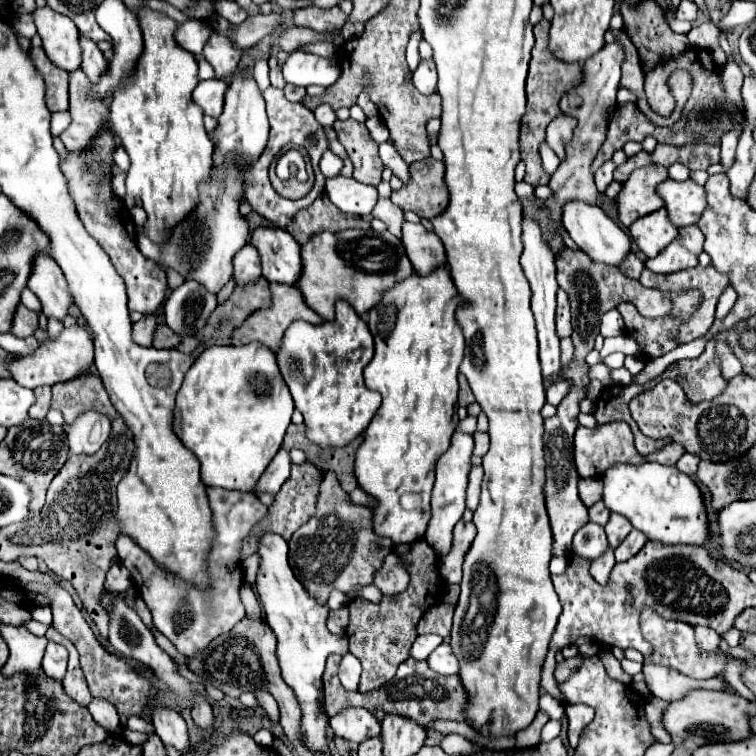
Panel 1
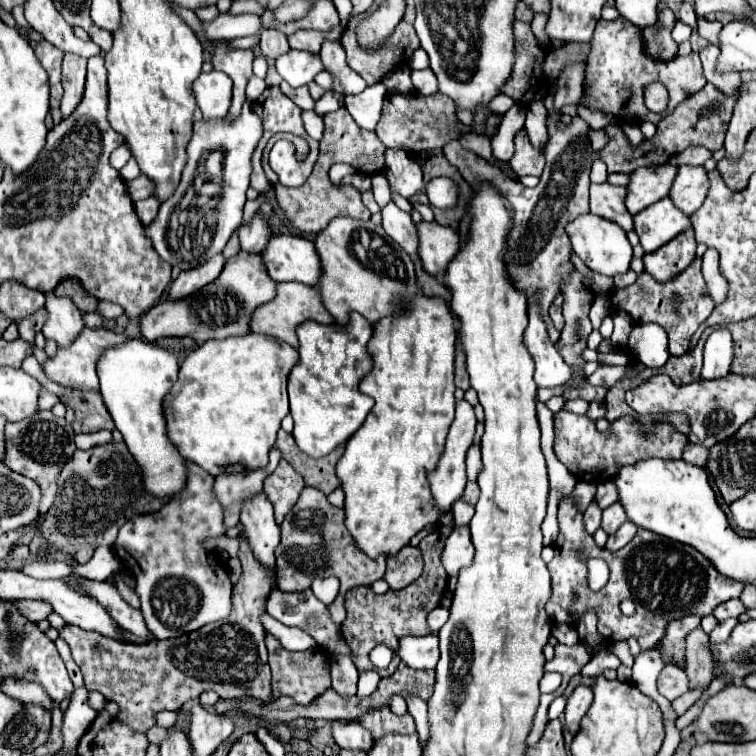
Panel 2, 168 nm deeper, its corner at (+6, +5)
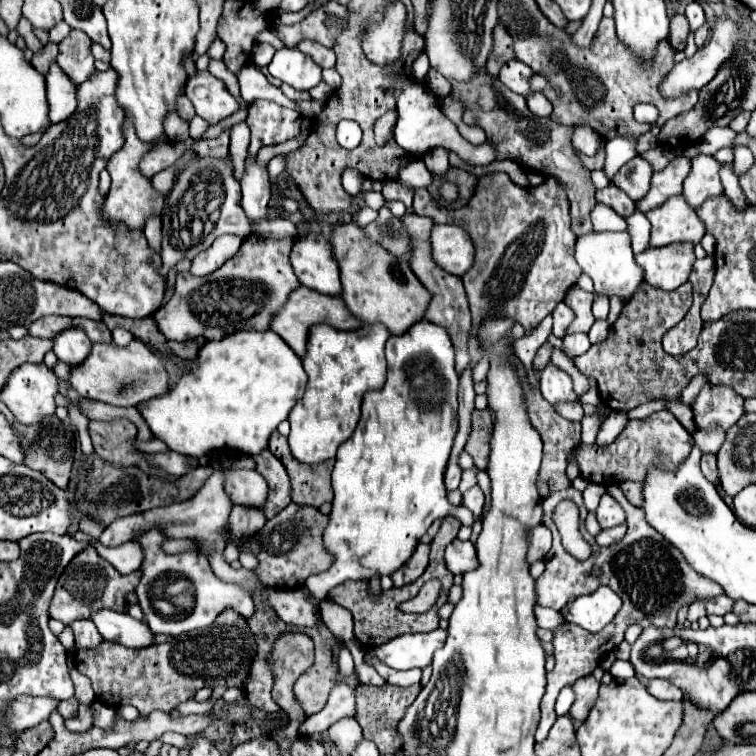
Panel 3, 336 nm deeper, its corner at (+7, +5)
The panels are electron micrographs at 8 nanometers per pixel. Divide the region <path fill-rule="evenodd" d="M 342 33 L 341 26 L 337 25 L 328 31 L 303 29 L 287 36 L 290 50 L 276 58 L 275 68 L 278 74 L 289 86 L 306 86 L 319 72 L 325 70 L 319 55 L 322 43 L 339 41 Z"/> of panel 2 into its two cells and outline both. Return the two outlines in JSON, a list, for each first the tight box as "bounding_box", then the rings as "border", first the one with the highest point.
[{"bounding_box":[288,25,342,54],"border":[[[337,25],[328,31],[319,31],[311,29],[303,29],[294,32],[288,37],[288,45],[290,49],[298,51],[312,52],[313,54],[319,54],[322,43],[327,41],[339,41],[342,36],[342,28]]]},{"bounding_box":[275,49,325,88],"border":[[[293,49],[276,58],[275,68],[282,79],[294,88],[306,86],[325,70],[319,54]]]}]

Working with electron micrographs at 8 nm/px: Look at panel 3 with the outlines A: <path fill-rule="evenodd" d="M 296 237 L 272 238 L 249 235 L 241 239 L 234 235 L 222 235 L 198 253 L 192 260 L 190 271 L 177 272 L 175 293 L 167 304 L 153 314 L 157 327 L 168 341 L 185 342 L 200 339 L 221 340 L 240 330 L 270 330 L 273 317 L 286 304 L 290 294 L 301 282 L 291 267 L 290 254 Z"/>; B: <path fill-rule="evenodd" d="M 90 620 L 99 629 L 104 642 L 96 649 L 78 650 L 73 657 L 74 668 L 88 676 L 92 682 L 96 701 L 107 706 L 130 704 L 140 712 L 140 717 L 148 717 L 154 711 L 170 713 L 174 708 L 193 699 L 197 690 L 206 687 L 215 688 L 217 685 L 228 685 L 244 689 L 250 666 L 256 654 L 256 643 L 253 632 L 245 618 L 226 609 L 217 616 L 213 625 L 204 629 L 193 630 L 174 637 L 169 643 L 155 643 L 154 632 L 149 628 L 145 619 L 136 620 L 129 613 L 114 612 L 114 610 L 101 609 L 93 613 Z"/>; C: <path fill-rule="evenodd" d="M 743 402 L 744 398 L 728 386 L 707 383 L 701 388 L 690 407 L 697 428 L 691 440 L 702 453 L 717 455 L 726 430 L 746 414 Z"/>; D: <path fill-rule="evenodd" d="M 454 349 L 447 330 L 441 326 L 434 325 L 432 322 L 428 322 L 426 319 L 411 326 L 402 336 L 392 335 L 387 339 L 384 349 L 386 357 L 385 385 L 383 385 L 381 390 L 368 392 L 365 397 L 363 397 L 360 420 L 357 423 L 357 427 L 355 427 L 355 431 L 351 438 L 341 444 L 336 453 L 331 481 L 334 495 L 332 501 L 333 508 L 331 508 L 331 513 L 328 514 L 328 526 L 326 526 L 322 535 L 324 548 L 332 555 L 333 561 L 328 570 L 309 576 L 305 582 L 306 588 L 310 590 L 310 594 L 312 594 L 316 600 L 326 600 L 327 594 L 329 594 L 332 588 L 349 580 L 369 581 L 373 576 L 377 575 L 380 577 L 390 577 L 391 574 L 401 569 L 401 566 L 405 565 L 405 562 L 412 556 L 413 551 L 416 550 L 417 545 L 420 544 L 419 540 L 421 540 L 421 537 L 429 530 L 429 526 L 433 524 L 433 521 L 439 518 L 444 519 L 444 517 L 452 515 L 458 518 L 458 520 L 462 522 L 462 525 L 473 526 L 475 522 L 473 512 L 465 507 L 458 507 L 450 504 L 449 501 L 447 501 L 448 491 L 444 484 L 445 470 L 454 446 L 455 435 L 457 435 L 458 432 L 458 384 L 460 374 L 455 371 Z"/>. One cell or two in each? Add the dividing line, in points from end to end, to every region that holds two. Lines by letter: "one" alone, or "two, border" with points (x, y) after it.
A: two, border (243, 239), (237, 251), (217, 269), (204, 275), (194, 275), (190, 270)
B: two, border (104, 640), (116, 641), (128, 647), (137, 648), (155, 643)
C: two, border (697, 429), (715, 424), (725, 431)
D: one

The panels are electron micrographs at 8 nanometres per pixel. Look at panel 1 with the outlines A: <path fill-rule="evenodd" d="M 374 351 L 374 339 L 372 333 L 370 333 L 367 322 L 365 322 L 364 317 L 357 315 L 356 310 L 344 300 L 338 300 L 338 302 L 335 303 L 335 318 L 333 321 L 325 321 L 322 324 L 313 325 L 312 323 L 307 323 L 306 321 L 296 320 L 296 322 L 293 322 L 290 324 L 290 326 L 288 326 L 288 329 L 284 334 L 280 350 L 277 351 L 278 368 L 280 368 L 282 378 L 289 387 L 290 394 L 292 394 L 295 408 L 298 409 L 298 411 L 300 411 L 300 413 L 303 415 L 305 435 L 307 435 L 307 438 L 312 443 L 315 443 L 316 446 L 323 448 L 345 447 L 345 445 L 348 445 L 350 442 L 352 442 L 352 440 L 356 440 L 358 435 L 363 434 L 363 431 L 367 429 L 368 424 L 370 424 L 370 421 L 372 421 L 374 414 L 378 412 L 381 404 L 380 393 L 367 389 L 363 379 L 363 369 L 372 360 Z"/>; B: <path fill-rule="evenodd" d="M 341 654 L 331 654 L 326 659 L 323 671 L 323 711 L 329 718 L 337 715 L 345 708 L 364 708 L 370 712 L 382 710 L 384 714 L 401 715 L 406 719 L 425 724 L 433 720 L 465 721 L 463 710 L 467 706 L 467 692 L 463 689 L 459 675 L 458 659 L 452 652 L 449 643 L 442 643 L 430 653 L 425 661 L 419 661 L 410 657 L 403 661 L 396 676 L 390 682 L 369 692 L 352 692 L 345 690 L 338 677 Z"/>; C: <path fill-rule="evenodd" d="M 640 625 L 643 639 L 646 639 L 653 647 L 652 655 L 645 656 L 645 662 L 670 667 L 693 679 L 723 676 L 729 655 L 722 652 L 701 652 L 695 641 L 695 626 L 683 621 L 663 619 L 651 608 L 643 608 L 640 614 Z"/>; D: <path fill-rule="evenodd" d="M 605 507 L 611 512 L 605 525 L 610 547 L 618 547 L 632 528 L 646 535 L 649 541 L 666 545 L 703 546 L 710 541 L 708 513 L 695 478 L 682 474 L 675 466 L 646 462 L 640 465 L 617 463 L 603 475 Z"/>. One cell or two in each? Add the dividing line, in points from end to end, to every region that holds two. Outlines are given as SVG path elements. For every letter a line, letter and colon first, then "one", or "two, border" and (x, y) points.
A: one
B: two, border (425, 661), (436, 673), (446, 675), (457, 674)
C: one
D: two, border (611, 513), (622, 514), (632, 527)

